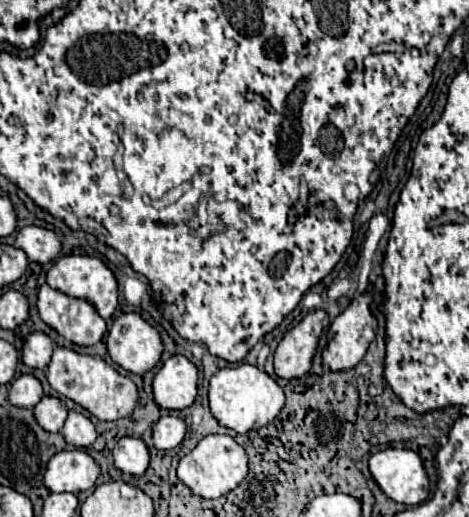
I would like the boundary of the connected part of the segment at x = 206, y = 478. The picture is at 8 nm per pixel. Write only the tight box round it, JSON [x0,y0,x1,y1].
[177,435,247,499]

